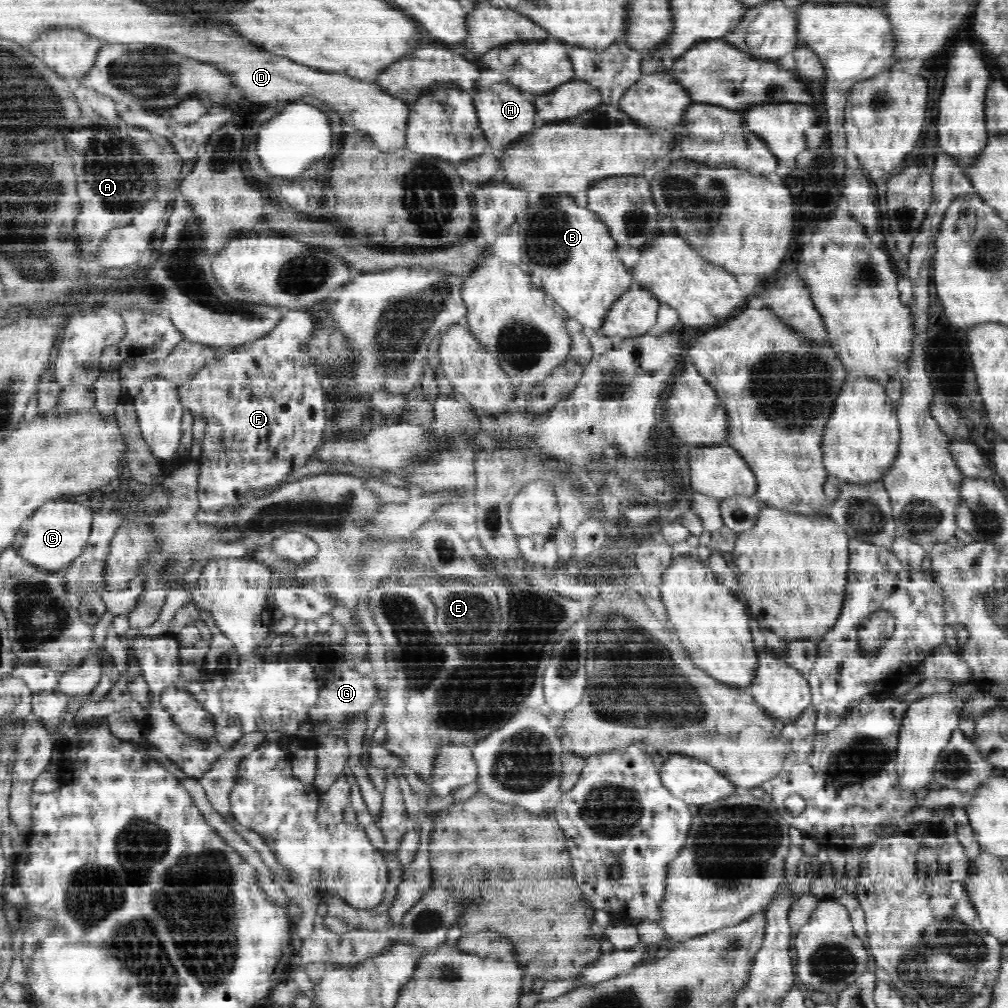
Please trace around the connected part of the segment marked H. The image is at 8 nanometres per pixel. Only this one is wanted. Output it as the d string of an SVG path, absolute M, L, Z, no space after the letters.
M492 84L482 90L474 90L473 98L475 109L478 110L478 122L486 140L494 150L506 150L512 148L512 142L524 140L524 137L536 129L536 106L534 96L518 90L512 84Z

